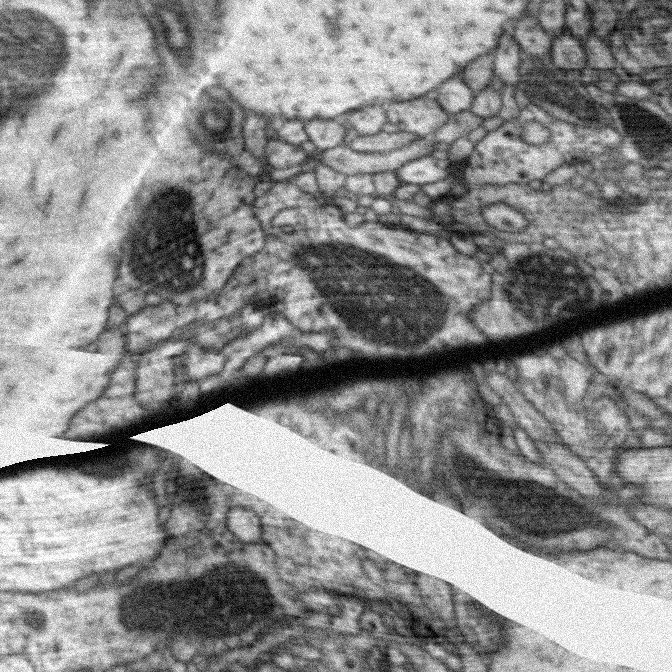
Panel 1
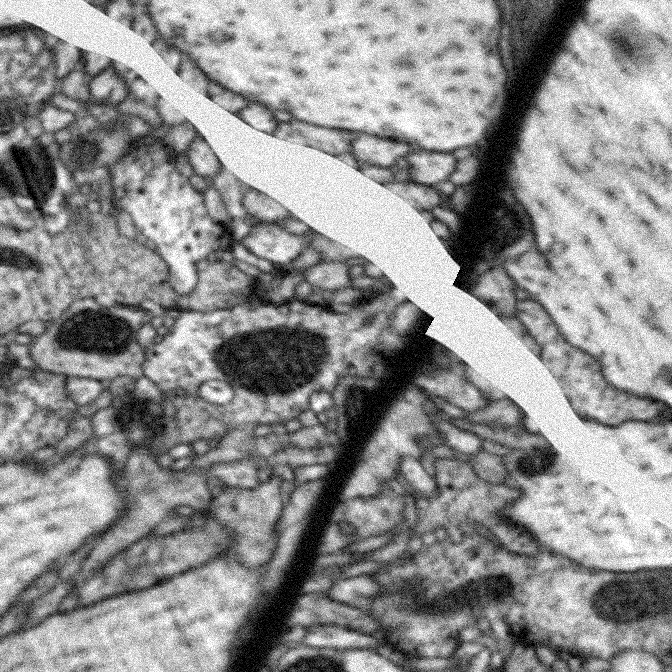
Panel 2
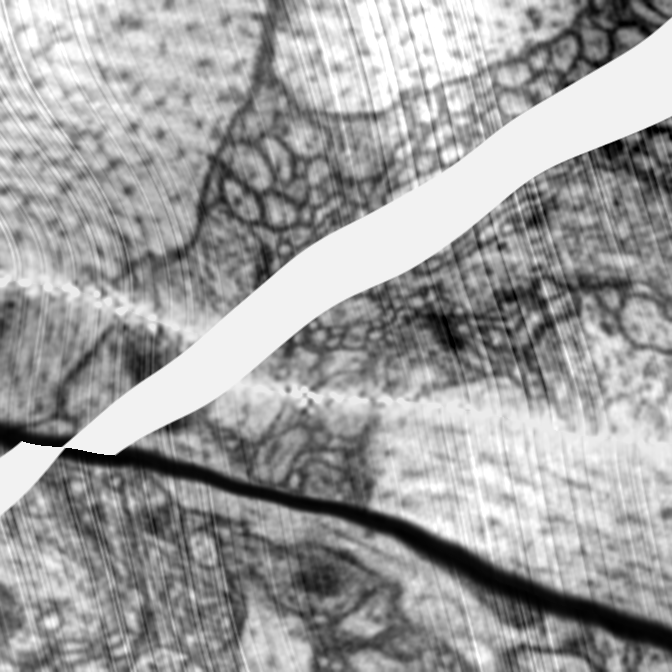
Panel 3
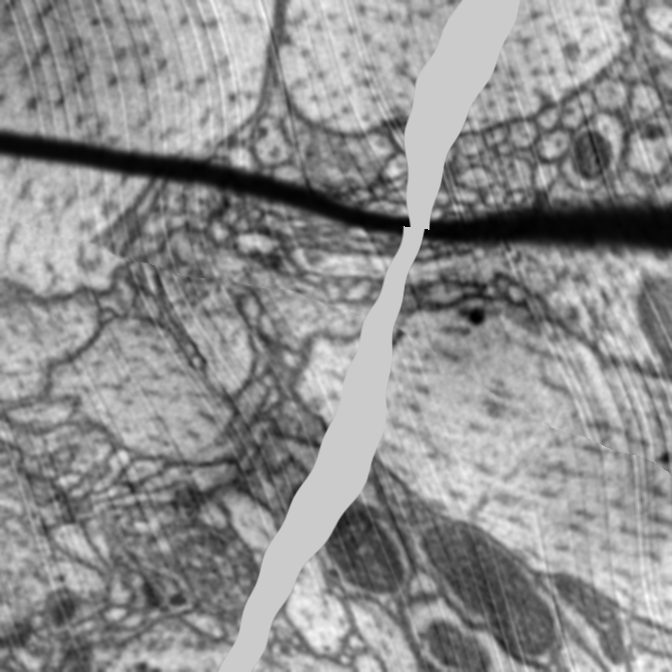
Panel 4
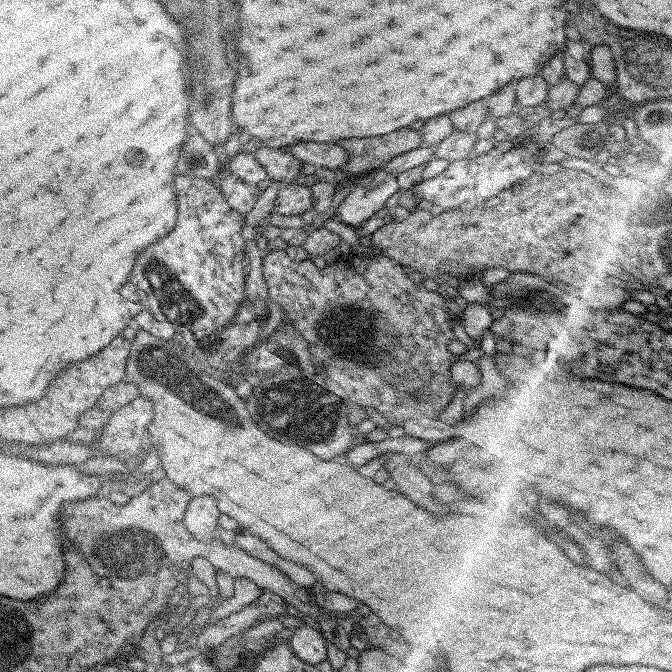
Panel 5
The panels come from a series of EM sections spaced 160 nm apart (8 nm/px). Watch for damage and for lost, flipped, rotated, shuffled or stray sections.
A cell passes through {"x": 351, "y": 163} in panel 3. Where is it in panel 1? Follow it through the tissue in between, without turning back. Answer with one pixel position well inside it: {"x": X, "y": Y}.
{"x": 421, "y": 117}

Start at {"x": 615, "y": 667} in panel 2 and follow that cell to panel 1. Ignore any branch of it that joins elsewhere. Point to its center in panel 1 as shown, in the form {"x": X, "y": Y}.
{"x": 14, "y": 671}

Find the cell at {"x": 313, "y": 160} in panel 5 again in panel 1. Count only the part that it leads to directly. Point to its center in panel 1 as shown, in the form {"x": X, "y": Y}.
{"x": 369, "y": 121}

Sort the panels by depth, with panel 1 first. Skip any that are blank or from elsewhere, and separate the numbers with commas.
1, 2, 5, 3, 4

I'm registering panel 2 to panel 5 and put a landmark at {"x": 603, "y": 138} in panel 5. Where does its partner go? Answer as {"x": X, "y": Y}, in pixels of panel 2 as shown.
{"x": 58, "y": 152}

